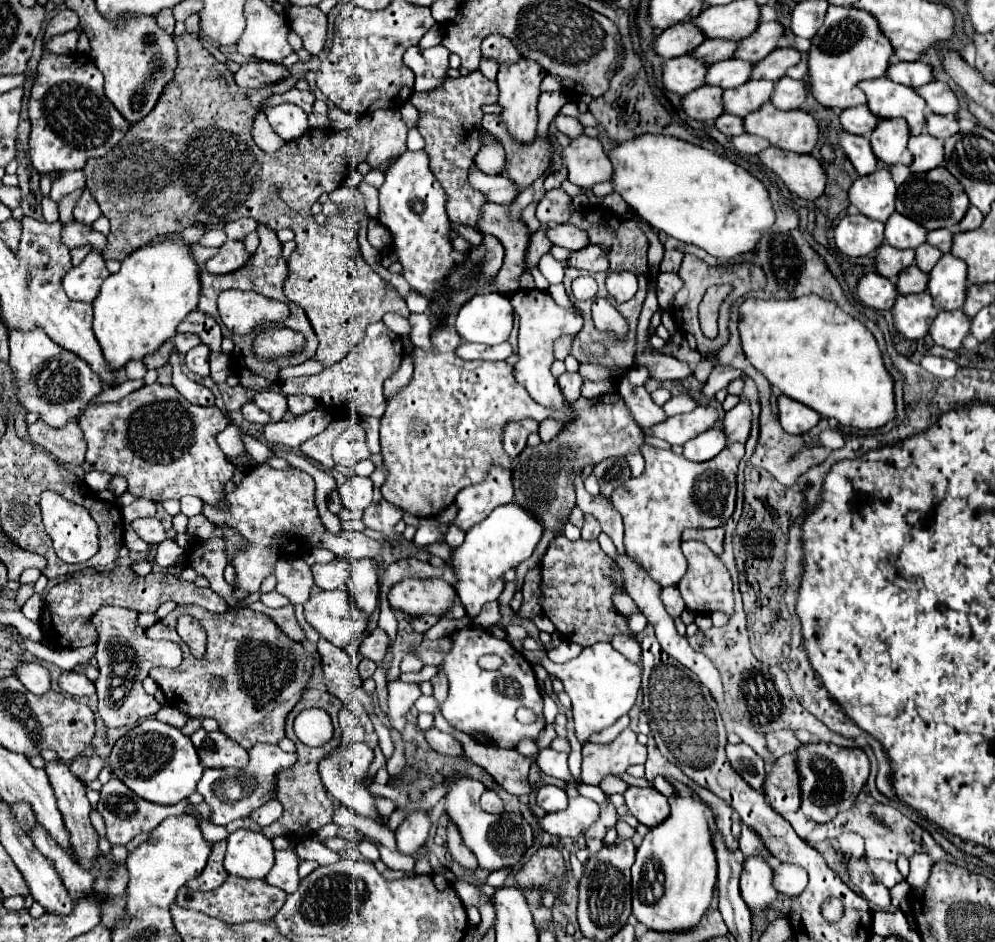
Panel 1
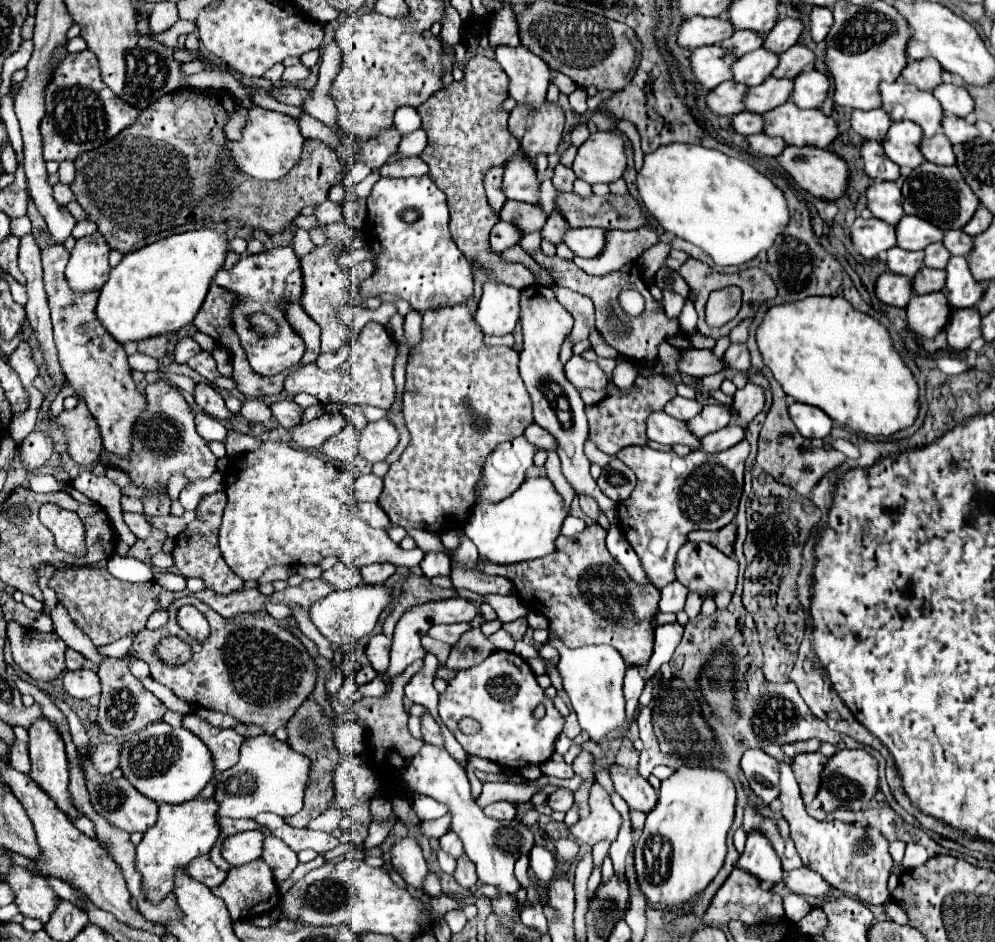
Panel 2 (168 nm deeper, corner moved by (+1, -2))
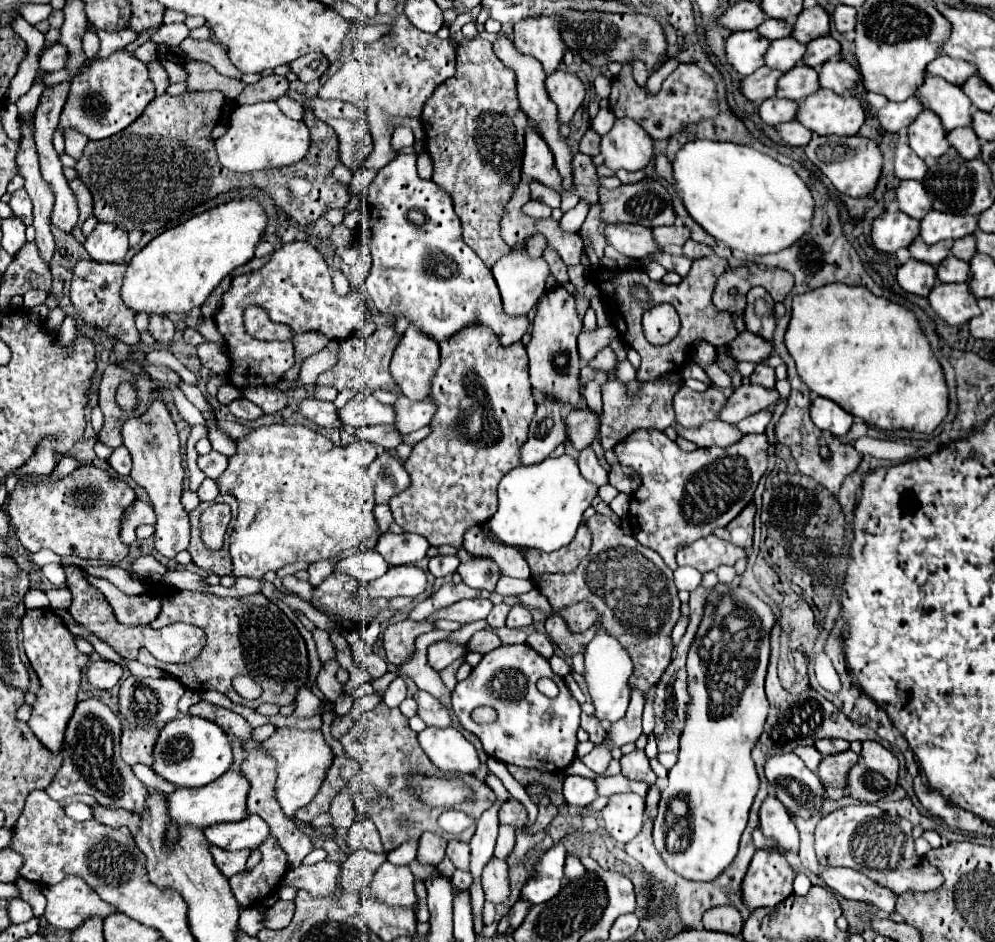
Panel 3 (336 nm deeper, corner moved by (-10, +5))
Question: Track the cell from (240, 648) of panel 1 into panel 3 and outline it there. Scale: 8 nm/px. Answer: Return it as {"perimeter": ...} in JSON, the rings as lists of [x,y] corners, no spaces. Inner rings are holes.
{"perimeter":[[[173,592],[163,598],[161,614],[155,622],[151,622],[151,628],[163,628],[173,622],[199,626],[207,636],[203,652],[187,664],[163,664],[155,660],[145,648],[141,648],[137,660],[141,664],[161,668],[189,690],[217,690],[229,696],[235,704],[257,708],[265,702],[277,706],[293,704],[297,692],[307,686],[309,654],[305,640],[299,634],[297,626],[277,608],[277,604],[269,602],[269,598],[265,598],[263,594],[251,594],[243,598],[219,598],[207,592]],[[235,676],[251,676],[263,688],[263,694],[257,700],[241,698],[231,684]]]}

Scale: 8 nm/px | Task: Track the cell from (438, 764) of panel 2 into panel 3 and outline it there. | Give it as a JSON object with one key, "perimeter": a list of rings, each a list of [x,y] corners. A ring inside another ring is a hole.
{"perimeter":[[[425,728],[419,744],[443,774],[477,774],[481,768],[475,746],[455,728]]]}

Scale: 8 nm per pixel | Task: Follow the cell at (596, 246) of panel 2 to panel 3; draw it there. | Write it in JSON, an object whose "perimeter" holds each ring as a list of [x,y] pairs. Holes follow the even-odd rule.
{"perimeter":[[[603,224],[603,236],[619,254],[635,260],[645,260],[653,252],[659,252],[651,230],[639,224]]]}

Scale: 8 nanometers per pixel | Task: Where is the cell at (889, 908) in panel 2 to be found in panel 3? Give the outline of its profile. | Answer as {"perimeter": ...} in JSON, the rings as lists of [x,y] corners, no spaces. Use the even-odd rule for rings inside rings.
{"perimeter":[[[827,866],[821,874],[819,880],[835,894],[841,894],[847,900],[859,900],[867,902],[871,906],[879,906],[881,910],[891,912],[895,908],[897,894],[875,886],[865,874],[853,870],[853,868],[833,868]]]}

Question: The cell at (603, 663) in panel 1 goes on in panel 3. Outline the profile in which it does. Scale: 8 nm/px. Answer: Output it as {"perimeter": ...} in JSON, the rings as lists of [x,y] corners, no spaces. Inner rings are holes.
{"perimeter":[[[599,628],[595,638],[587,644],[583,656],[585,656],[583,680],[585,680],[589,696],[593,700],[595,716],[599,720],[609,720],[609,722],[621,720],[625,716],[625,712],[627,712],[629,694],[631,694],[629,678],[633,674],[633,660],[629,656],[629,652],[619,644],[619,640],[615,640],[603,628]]]}

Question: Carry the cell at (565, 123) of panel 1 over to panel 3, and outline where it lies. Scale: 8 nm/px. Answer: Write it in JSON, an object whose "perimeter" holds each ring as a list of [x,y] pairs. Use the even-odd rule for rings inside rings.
{"perimeter":[[[599,110],[599,114],[591,122],[591,130],[595,130],[599,136],[603,136],[607,130],[613,128],[615,114],[611,110]]]}

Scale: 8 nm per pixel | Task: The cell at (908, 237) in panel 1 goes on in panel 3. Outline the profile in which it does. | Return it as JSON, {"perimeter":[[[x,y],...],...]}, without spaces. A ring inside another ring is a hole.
{"perimeter":[[[937,210],[927,212],[927,216],[921,218],[921,230],[919,238],[925,244],[935,244],[941,240],[957,240],[967,234],[971,234],[977,228],[977,216],[951,216]]]}

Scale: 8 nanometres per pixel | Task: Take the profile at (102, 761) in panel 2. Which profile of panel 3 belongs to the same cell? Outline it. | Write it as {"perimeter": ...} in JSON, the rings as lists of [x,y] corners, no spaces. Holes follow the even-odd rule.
{"perimeter":[[[125,728],[121,734],[121,758],[127,764],[147,764],[151,766],[151,748],[155,744],[157,728]]]}

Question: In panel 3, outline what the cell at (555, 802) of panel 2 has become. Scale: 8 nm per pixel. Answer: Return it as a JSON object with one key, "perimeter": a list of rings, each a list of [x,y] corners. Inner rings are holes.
{"perimeter":[[[567,776],[563,782],[563,796],[569,806],[587,806],[595,800],[595,784],[583,776]]]}

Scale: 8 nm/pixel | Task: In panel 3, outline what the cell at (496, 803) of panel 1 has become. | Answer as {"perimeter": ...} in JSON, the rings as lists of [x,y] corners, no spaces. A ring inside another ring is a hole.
{"perimeter":[[[509,798],[499,810],[499,824],[515,824],[517,828],[525,828],[525,820],[527,820],[527,810],[515,798]]]}

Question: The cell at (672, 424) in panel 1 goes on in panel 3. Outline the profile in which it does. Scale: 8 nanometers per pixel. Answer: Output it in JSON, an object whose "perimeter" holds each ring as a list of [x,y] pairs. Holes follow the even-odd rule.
{"perimeter":[[[743,384],[727,398],[723,410],[719,412],[719,420],[737,424],[739,420],[775,404],[777,398],[779,398],[777,390],[763,390],[757,384]]]}

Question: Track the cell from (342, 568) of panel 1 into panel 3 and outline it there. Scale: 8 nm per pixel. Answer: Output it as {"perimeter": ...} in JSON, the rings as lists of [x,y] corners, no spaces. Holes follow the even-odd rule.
{"perimeter":[[[363,550],[339,560],[335,570],[349,574],[357,578],[361,584],[365,584],[381,578],[389,570],[389,564],[383,560],[383,556],[379,556],[377,550]]]}

